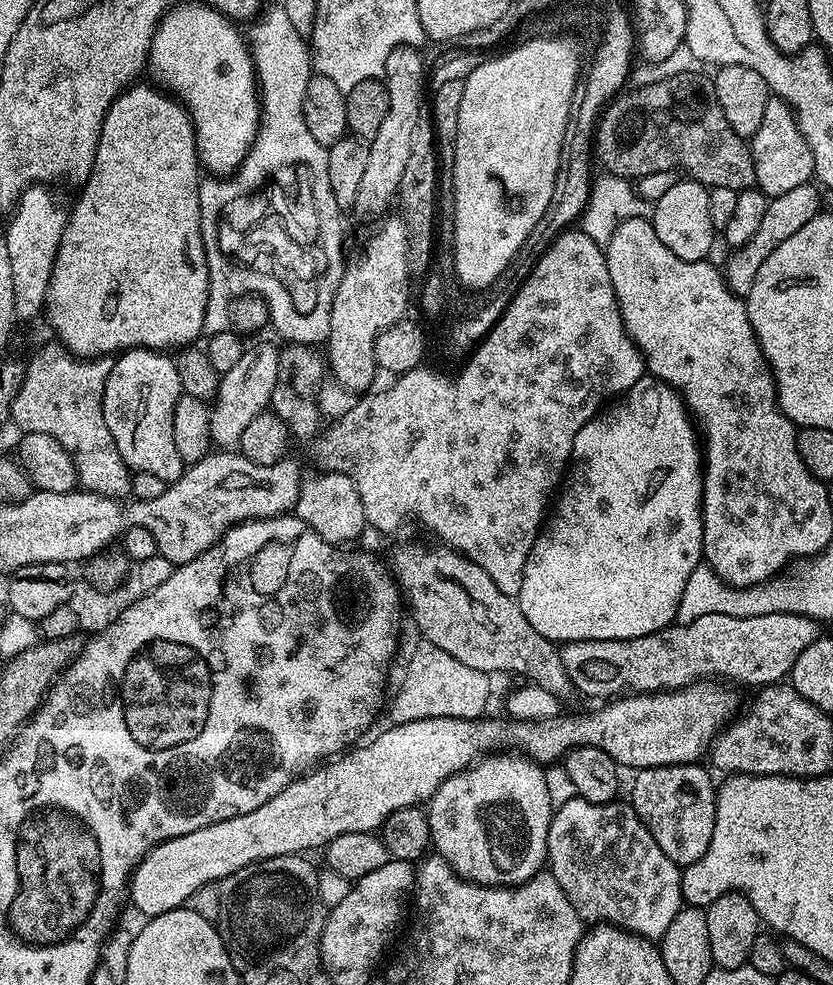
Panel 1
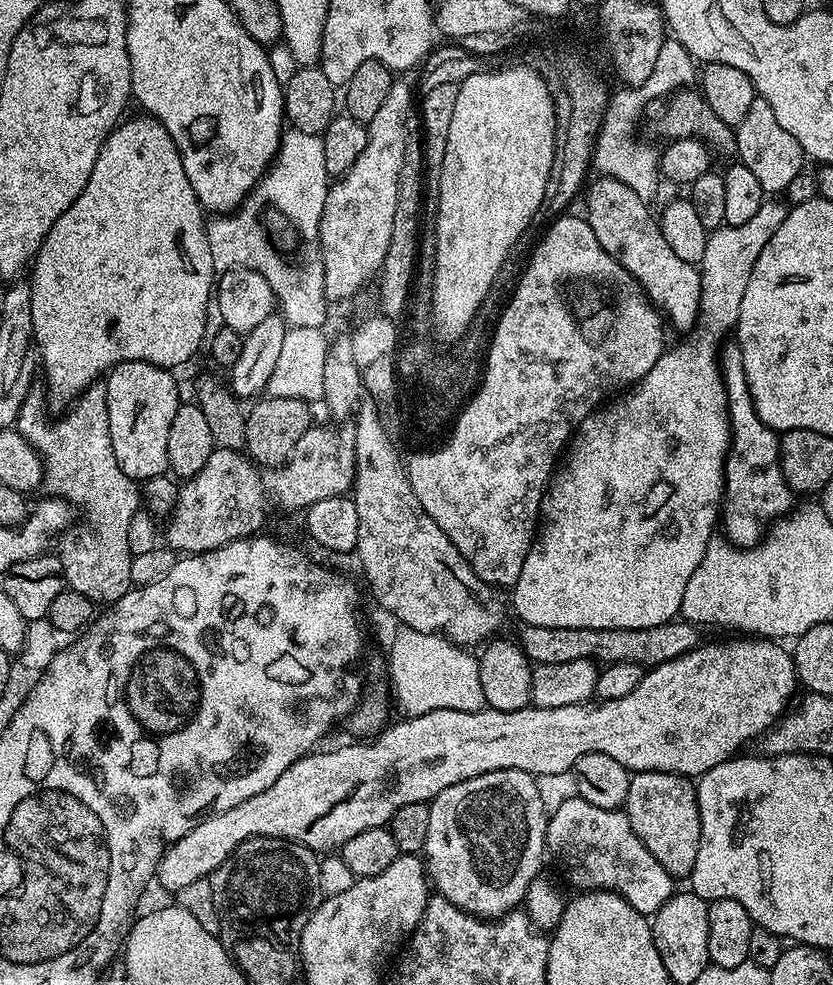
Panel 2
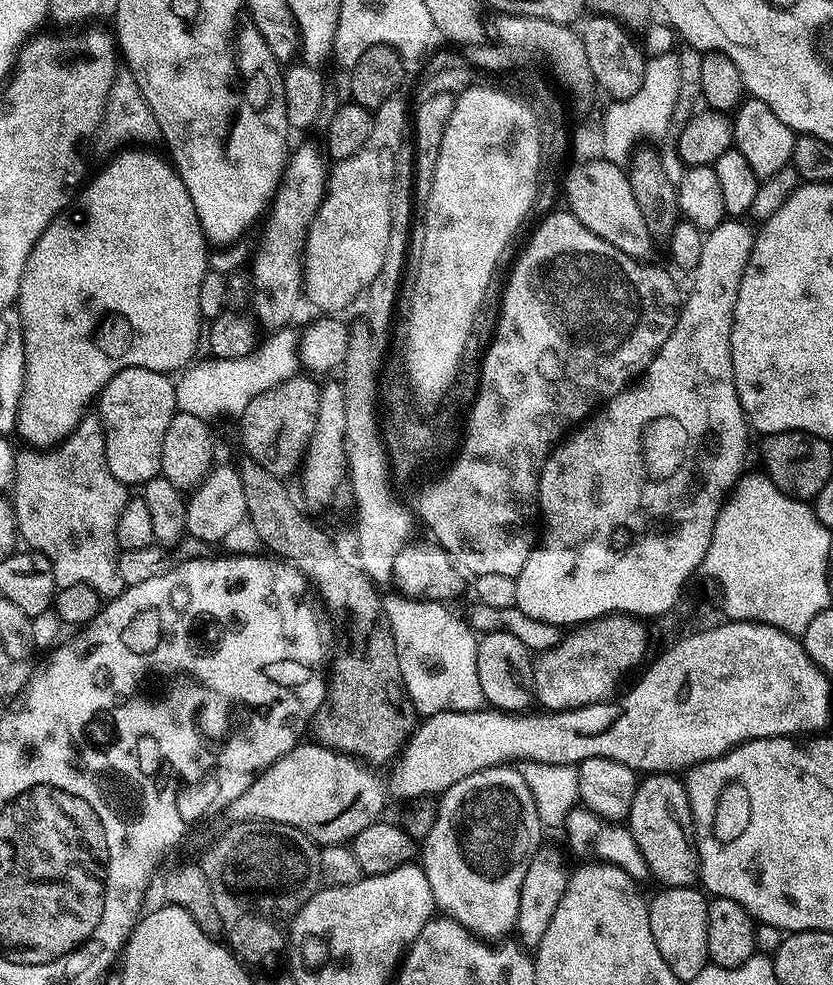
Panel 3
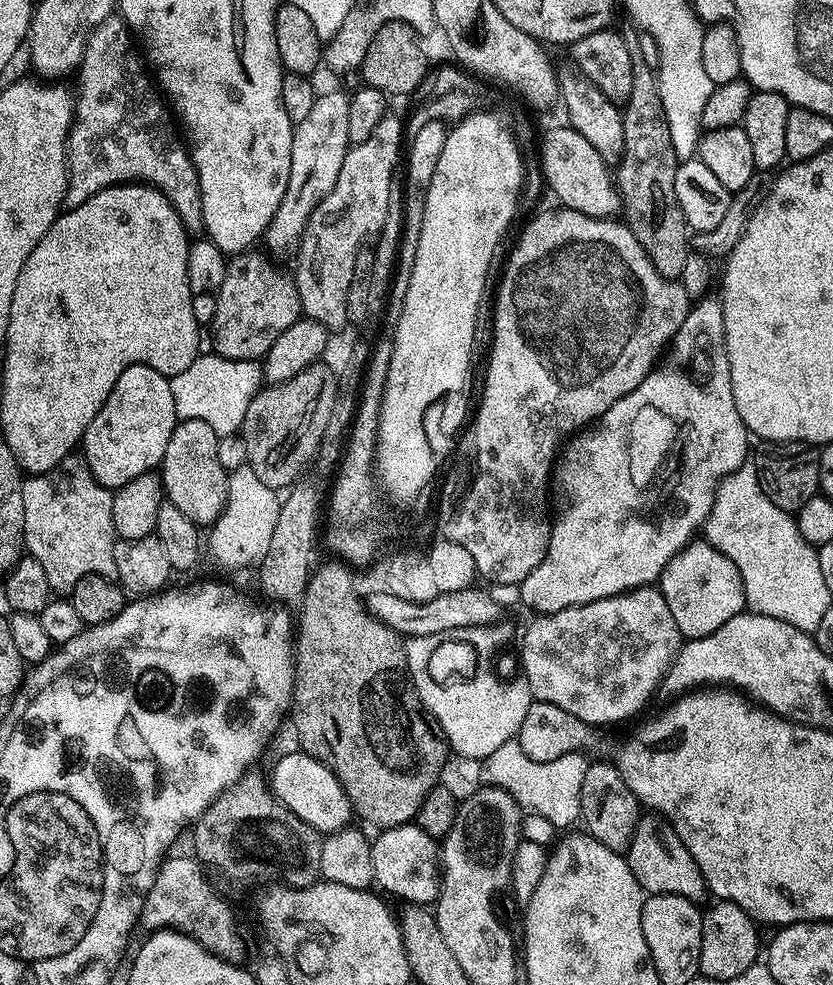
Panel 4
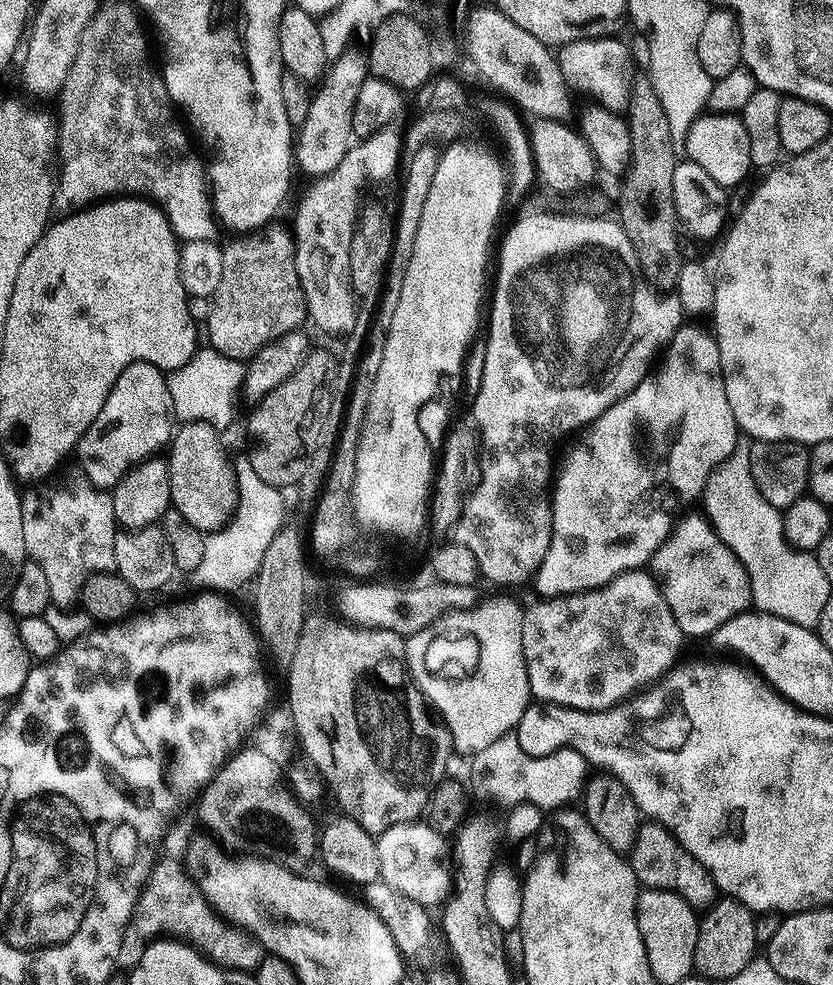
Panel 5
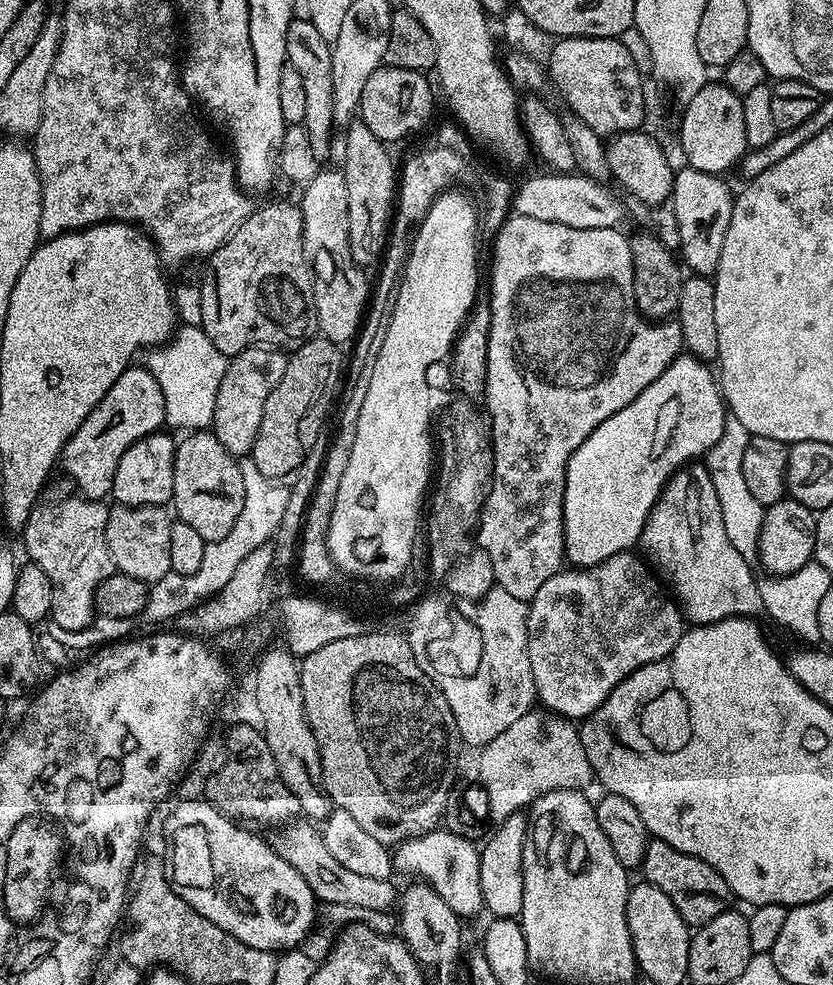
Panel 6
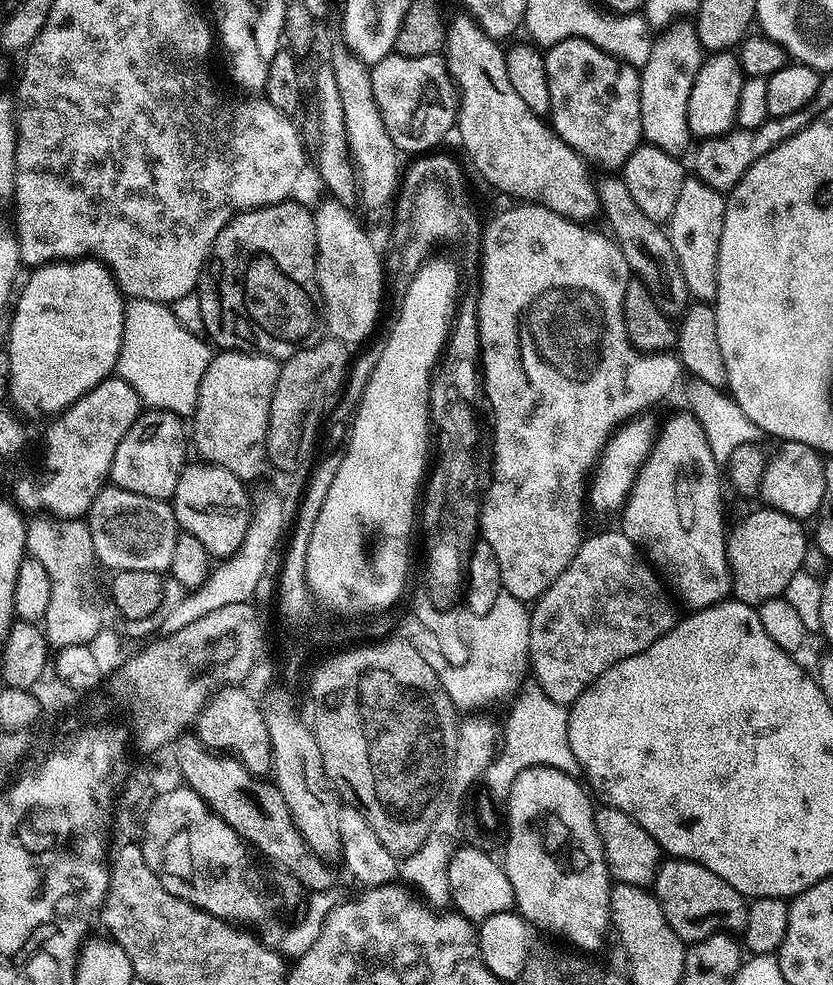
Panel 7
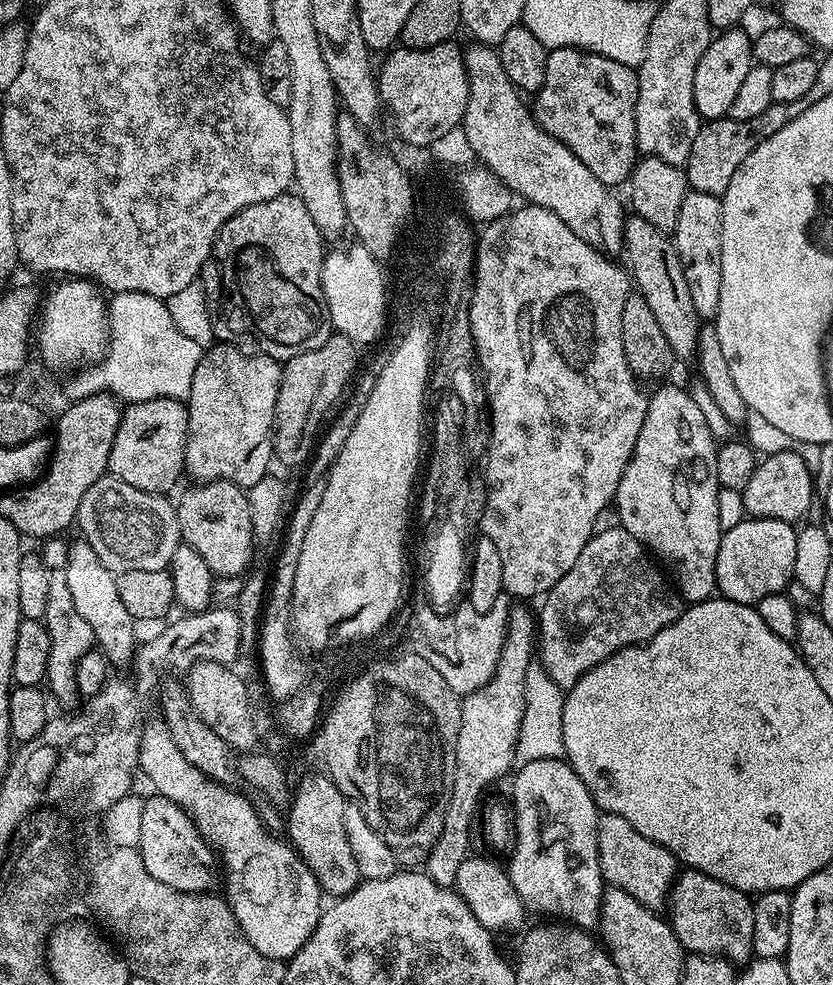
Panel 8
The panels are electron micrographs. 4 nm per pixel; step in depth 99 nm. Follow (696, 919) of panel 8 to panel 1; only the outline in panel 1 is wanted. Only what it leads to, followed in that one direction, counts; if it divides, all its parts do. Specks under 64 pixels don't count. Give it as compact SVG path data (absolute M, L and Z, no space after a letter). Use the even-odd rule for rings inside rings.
M695 763L642 768L635 773L636 781L632 784L632 808L650 830L654 842L662 846L662 854L681 866L698 862L706 854L714 834L717 785L712 784L713 773L700 767Z

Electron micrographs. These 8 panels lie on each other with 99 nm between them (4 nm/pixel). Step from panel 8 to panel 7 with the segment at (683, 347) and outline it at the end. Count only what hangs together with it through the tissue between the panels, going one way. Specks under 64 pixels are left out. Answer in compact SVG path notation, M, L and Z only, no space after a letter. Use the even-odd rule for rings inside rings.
M604 175L606 176L601 180L599 177L595 181L596 197L600 203L602 217L604 216L605 222L608 223L607 231L622 250L629 273L644 281L663 311L669 314L683 313L690 303L690 297L686 278L682 278L682 266L678 266L678 254L674 254L674 246L670 246L667 231L650 218L646 218L646 214L642 214L638 202L634 202L630 195L623 175Z

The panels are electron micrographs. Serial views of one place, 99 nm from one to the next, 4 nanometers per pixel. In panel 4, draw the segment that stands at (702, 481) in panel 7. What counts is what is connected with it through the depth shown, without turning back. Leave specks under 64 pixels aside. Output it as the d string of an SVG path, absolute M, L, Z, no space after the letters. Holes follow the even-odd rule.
M703 538L693 539L668 563L660 575L658 587L666 598L666 606L670 606L670 614L674 614L674 622L678 622L681 637L688 640L714 634L718 626L730 622L730 618L746 608L738 568Z

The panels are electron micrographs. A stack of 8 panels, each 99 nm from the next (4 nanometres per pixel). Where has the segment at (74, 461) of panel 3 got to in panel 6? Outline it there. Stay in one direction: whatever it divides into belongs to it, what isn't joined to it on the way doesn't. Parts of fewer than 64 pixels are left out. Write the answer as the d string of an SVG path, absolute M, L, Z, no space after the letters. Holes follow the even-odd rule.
M63 479L45 484L30 510L22 535L27 559L42 566L46 578L50 578L50 586L54 586L51 623L65 630L81 631L92 626L98 615L98 586L116 571L104 537L110 508L107 503L82 495L71 479Z

